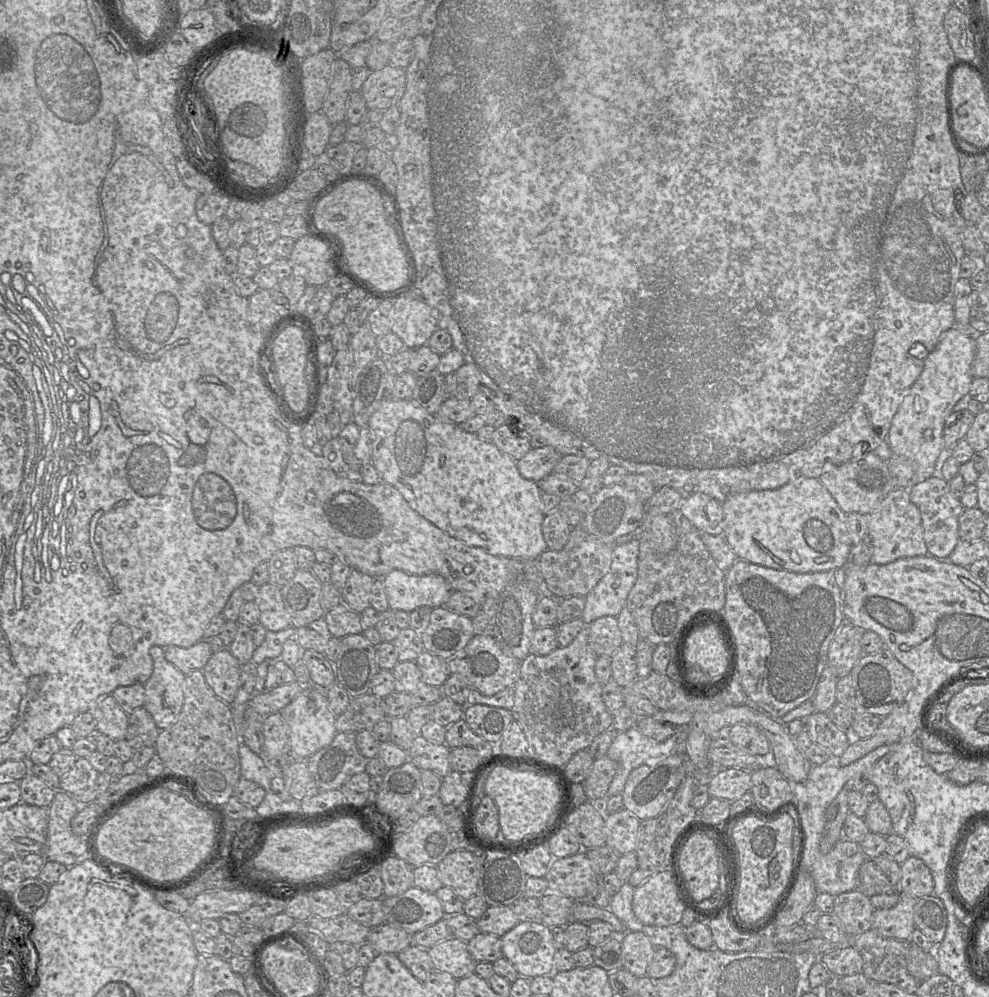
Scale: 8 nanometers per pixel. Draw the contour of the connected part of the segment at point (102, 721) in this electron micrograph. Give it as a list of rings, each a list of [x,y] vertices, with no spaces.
[[[111,694],[100,698],[92,707],[91,713],[96,721],[96,733],[103,733],[115,741],[125,739],[129,715]]]

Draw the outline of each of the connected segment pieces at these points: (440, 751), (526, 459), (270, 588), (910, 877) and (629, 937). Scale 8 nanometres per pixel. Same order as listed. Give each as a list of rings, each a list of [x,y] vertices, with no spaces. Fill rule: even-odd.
[[[419,734],[408,752],[408,759],[421,770],[430,770],[444,778],[452,771],[449,763],[450,750],[446,744],[434,744]]]
[[[549,446],[532,448],[517,461],[518,470],[525,479],[540,483],[554,471],[561,457],[556,450]]]
[[[265,583],[260,586],[254,603],[259,609],[259,623],[267,631],[277,632],[291,626],[291,617],[286,611],[281,587]]]
[[[915,856],[901,864],[899,889],[902,893],[916,899],[933,895],[934,882],[927,865]]]
[[[627,931],[621,937],[623,968],[635,977],[645,976],[656,947],[642,932]]]

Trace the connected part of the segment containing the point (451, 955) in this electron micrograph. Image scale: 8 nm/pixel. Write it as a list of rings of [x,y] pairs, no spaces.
[[[450,936],[428,949],[433,964],[433,970],[445,971],[457,980],[475,972],[476,961],[470,954],[467,942],[455,936]]]

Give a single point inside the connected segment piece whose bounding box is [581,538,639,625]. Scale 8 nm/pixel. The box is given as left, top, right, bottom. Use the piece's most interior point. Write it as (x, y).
(609, 596)

